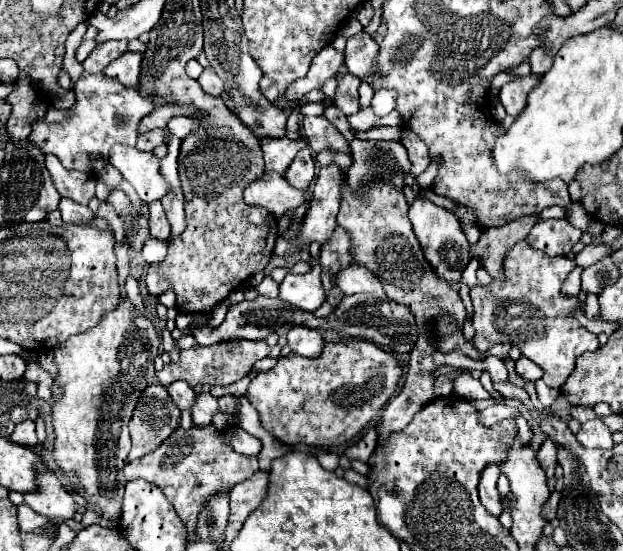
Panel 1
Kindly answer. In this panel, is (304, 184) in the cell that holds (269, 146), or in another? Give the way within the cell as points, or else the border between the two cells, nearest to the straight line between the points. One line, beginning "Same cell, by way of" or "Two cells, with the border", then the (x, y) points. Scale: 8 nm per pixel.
Two cells, with the border (284, 176), (286, 170), (288, 169), (288, 166), (290, 166), (290, 164), (296, 159), (298, 152), (307, 147)

